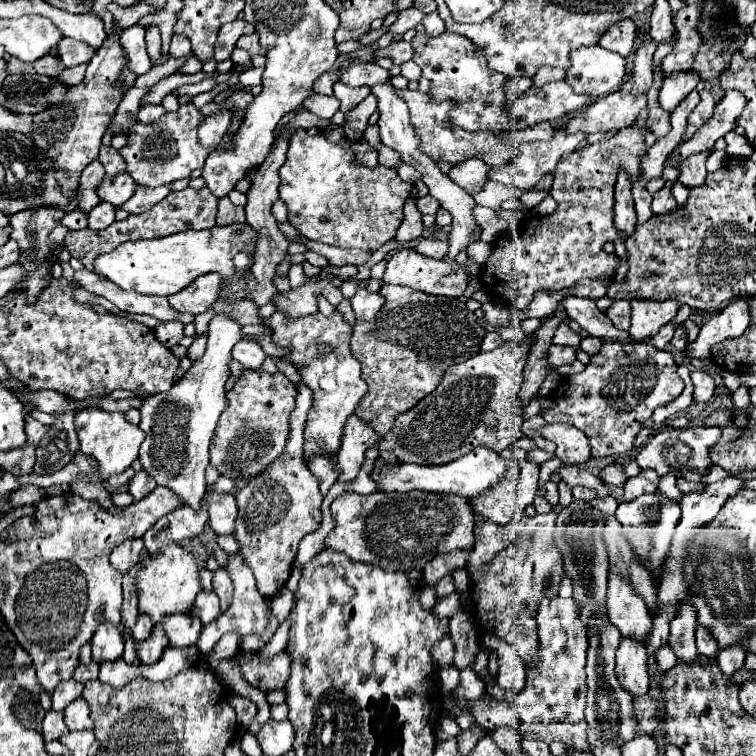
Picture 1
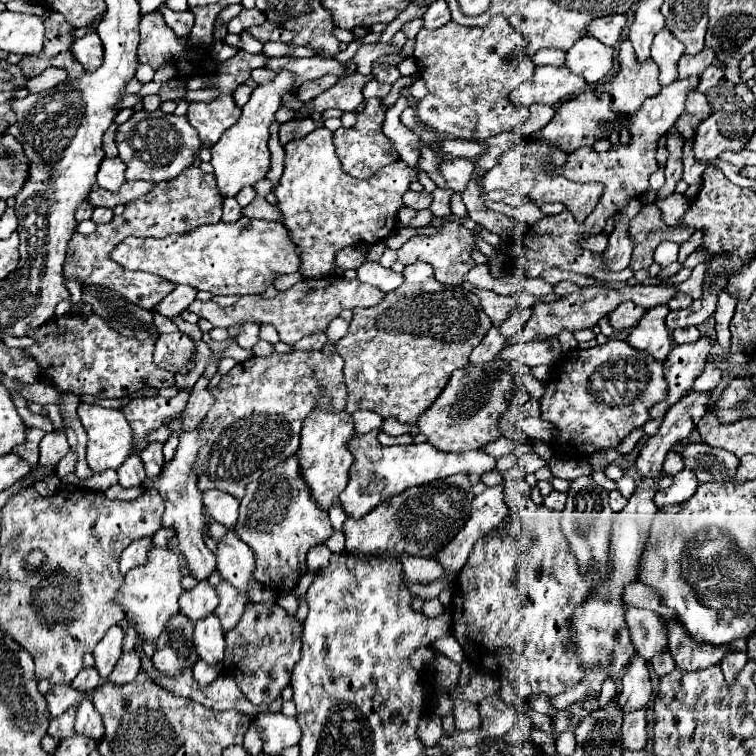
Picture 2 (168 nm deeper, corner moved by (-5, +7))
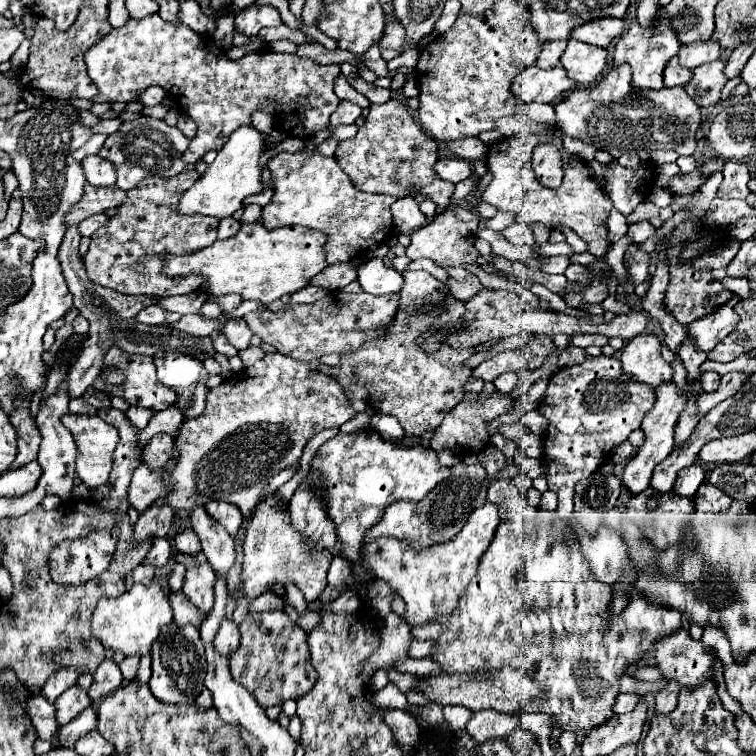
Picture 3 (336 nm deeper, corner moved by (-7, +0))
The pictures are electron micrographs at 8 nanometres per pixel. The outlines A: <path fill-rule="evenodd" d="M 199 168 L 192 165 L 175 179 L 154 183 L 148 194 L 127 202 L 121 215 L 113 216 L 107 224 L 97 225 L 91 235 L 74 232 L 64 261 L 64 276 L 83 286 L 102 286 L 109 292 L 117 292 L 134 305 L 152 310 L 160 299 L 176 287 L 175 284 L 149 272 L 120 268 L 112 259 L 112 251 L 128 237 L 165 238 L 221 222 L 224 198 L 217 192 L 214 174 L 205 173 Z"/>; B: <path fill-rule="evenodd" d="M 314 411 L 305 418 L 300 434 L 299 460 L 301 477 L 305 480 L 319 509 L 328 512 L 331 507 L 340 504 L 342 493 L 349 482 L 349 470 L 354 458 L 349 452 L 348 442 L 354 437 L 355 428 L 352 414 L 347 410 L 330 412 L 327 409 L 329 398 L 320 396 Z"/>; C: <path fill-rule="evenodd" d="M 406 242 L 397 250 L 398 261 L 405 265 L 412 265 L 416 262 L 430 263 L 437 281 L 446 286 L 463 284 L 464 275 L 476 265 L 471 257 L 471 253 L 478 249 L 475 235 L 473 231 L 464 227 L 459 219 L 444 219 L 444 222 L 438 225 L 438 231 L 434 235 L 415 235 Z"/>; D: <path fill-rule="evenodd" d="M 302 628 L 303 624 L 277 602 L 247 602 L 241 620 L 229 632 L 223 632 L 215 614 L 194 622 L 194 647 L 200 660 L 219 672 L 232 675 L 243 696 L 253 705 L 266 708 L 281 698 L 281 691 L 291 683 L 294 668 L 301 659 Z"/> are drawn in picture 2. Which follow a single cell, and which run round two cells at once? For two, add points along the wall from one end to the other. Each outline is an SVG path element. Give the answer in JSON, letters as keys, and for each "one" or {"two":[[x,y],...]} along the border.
{"A":"one","B":"one","C":"one","D":{"two":[[224,632],[225,648],[222,672]]}}

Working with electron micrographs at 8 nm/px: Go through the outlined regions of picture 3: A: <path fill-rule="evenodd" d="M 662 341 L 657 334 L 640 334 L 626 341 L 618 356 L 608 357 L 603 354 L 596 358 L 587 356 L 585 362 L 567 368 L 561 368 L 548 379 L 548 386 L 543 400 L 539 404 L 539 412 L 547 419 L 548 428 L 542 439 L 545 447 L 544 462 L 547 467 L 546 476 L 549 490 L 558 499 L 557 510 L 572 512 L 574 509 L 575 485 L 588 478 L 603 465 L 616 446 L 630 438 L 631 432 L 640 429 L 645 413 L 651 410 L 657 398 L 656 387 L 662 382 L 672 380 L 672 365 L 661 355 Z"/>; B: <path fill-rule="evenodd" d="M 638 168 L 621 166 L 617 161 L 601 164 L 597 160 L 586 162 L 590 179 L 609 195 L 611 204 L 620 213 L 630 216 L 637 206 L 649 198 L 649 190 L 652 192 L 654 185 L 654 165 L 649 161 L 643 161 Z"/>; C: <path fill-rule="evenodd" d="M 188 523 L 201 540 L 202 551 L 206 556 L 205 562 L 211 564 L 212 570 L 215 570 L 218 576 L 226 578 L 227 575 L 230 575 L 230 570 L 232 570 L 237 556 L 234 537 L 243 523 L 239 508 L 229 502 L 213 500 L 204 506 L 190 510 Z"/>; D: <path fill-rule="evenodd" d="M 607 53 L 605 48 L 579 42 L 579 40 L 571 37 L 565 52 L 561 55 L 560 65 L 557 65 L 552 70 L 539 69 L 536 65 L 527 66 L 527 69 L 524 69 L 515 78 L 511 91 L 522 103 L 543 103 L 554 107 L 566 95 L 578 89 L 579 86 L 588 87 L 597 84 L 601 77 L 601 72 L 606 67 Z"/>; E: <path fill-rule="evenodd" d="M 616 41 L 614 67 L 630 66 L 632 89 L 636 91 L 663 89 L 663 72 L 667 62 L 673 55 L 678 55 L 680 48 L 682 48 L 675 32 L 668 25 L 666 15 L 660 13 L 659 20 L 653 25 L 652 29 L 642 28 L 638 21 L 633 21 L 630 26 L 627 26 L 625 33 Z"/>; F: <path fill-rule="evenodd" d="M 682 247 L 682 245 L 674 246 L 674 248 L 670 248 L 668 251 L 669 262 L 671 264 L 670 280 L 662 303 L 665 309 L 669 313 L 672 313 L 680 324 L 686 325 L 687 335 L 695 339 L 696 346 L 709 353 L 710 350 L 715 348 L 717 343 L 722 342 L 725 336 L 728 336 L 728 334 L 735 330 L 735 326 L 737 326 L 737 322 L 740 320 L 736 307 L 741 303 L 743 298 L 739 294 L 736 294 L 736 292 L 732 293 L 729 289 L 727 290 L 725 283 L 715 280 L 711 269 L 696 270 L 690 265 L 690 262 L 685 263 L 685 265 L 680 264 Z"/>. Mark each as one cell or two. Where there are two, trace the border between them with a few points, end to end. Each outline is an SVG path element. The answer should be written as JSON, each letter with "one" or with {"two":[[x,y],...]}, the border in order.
{"A":{"two":[[618,356],[617,359],[620,362],[623,374],[630,374],[638,381],[655,387]]},"B":"one","C":{"two":[[204,506],[203,508],[206,512],[233,537]]},"D":{"two":[[561,64],[569,75],[579,85]]},"E":"one","F":{"two":[[731,292],[730,296],[723,303],[686,325]]}}

